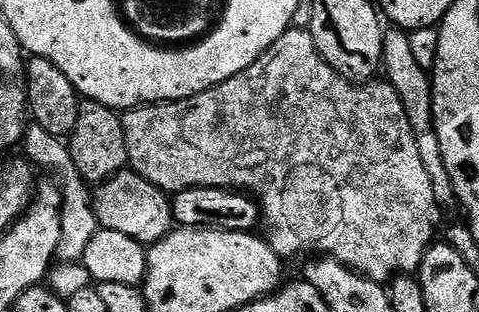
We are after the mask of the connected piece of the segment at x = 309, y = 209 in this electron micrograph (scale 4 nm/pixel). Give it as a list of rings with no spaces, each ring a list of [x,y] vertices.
[[[294,26],[288,28],[285,34],[281,34],[281,38],[277,38],[277,42],[267,51],[267,53],[261,58],[257,58],[257,62],[253,62],[253,66],[241,70],[241,74],[237,74],[233,78],[229,78],[225,82],[221,82],[217,86],[205,90],[201,94],[190,96],[184,100],[168,100],[162,104],[144,104],[141,108],[132,108],[124,111],[121,119],[125,134],[125,146],[128,150],[127,163],[130,171],[137,173],[141,178],[145,178],[150,184],[157,186],[162,192],[168,194],[184,192],[190,188],[230,188],[254,196],[255,199],[259,201],[261,209],[262,235],[265,237],[267,245],[269,245],[280,258],[288,258],[287,256],[303,256],[302,258],[332,256],[333,259],[337,262],[341,262],[345,267],[352,268],[354,272],[359,272],[363,276],[369,277],[373,282],[386,285],[388,282],[394,280],[396,276],[409,276],[418,273],[421,262],[425,258],[425,254],[431,249],[431,245],[436,239],[435,212],[437,213],[437,205],[435,203],[435,195],[433,194],[433,182],[429,182],[429,174],[426,172],[424,164],[421,163],[421,154],[417,151],[417,138],[413,134],[413,126],[409,126],[409,118],[405,118],[405,106],[401,102],[397,90],[393,90],[393,86],[386,82],[356,84],[352,83],[350,80],[346,80],[340,72],[333,70],[333,66],[329,66],[329,62],[325,62],[325,58],[317,50],[317,46],[313,42],[310,31],[306,28],[297,28]]]

